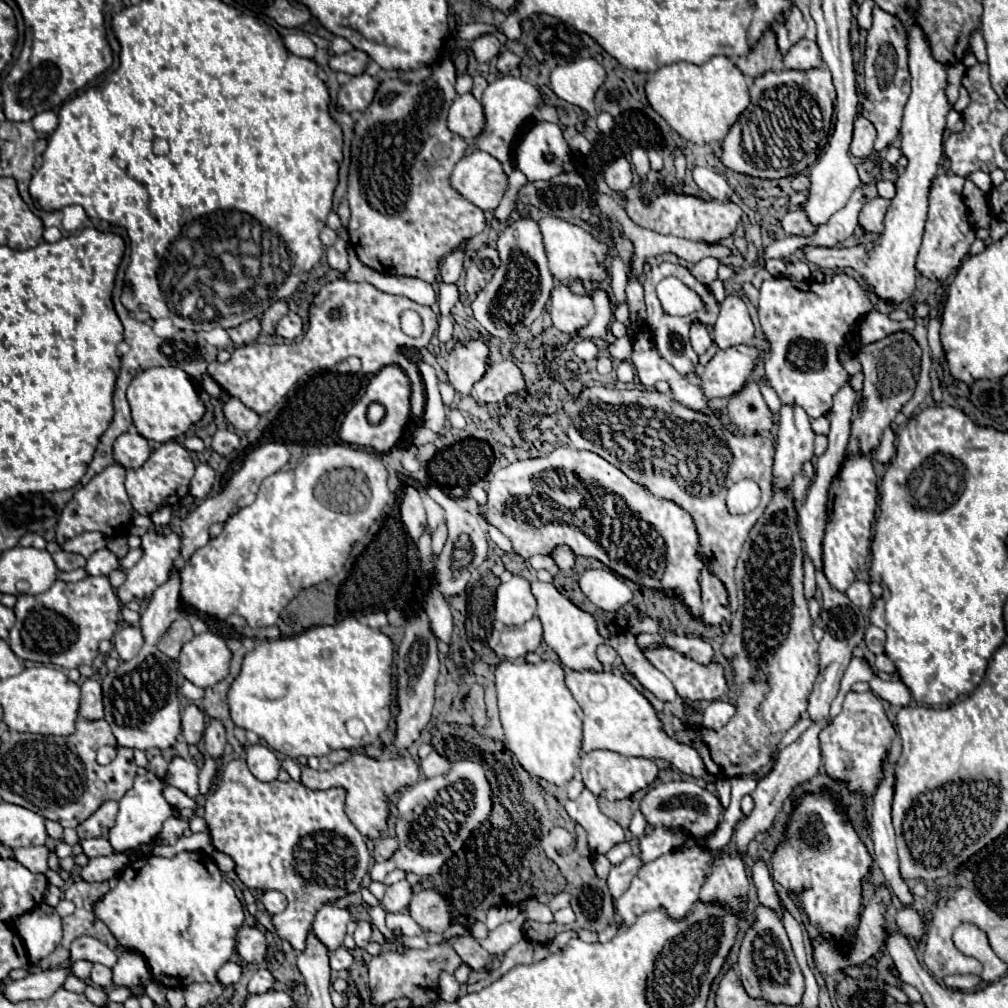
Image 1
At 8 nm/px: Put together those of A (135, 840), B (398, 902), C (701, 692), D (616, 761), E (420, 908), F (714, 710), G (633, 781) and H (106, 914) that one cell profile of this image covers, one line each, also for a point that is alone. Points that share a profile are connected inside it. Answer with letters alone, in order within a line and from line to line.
A
B
C
D G
E
F
H

